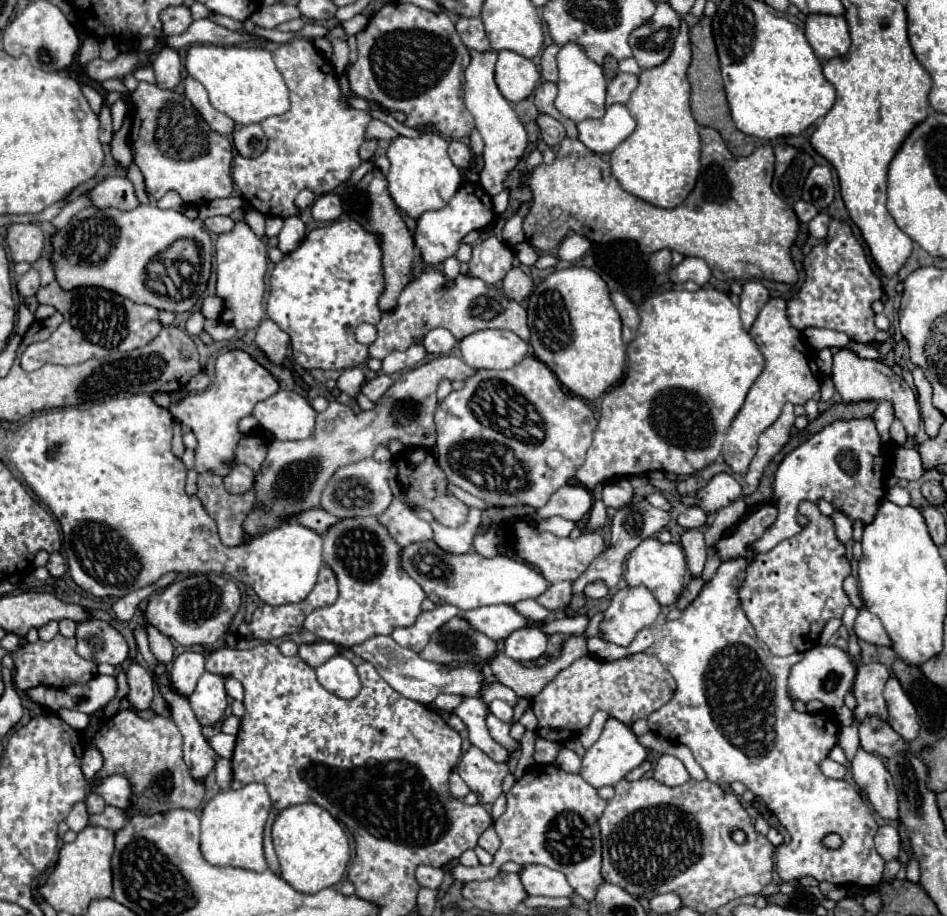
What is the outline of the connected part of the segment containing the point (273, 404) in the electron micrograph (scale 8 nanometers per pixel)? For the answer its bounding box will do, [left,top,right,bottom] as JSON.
[253,389,317,441]

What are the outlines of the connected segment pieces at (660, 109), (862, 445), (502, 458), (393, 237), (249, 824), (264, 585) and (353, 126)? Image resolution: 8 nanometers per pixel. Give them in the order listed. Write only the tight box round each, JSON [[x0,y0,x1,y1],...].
[[611,19,701,209],[753,417,891,553],[437,357,597,507],[341,171,413,311],[201,783,271,871],[9,395,323,605],[233,39,371,219]]

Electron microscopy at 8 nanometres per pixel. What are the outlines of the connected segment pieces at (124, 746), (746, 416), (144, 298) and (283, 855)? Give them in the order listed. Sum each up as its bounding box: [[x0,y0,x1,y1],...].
[[89,709,205,831],[721,297,819,475],[49,205,211,313],[273,803,351,893]]

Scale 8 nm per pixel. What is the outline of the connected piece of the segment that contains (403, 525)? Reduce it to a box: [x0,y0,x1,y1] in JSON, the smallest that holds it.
[377,499,433,545]

